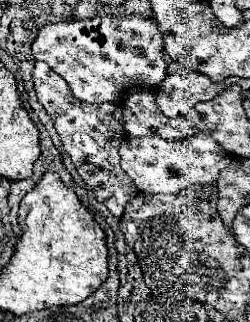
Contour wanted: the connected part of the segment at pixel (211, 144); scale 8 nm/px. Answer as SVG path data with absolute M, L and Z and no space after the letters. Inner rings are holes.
M206 134L188 136L184 140L164 140L160 136L128 136L120 142L118 152L122 170L134 180L138 190L144 194L174 194L186 188L188 184L216 184L220 170L224 170L232 160L232 156L214 138Z

